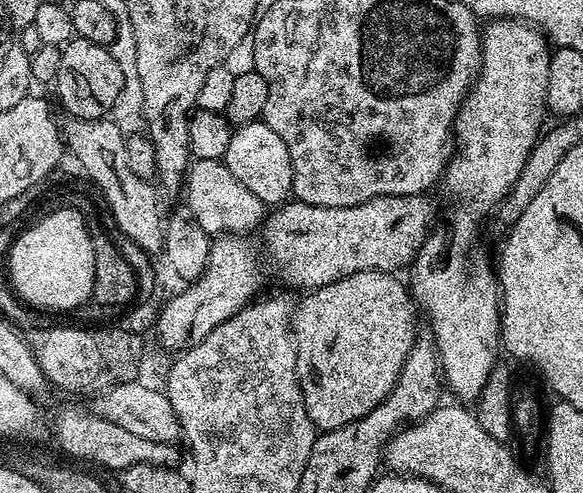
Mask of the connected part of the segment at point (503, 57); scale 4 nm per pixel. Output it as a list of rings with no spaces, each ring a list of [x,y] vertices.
[[[493,19],[482,28],[483,56],[471,90],[463,99],[455,118],[453,143],[457,150],[447,161],[441,180],[443,186],[456,203],[447,215],[444,227],[436,226],[428,234],[423,247],[415,254],[410,264],[411,283],[409,290],[420,312],[427,314],[431,326],[430,338],[439,354],[441,379],[456,395],[456,400],[474,401],[478,399],[489,373],[495,368],[501,355],[501,292],[496,268],[487,264],[487,255],[475,248],[479,239],[479,218],[496,210],[507,190],[521,177],[525,161],[535,148],[544,130],[543,115],[548,114],[547,90],[549,89],[549,61],[552,48],[549,40],[538,27],[518,19]]]

